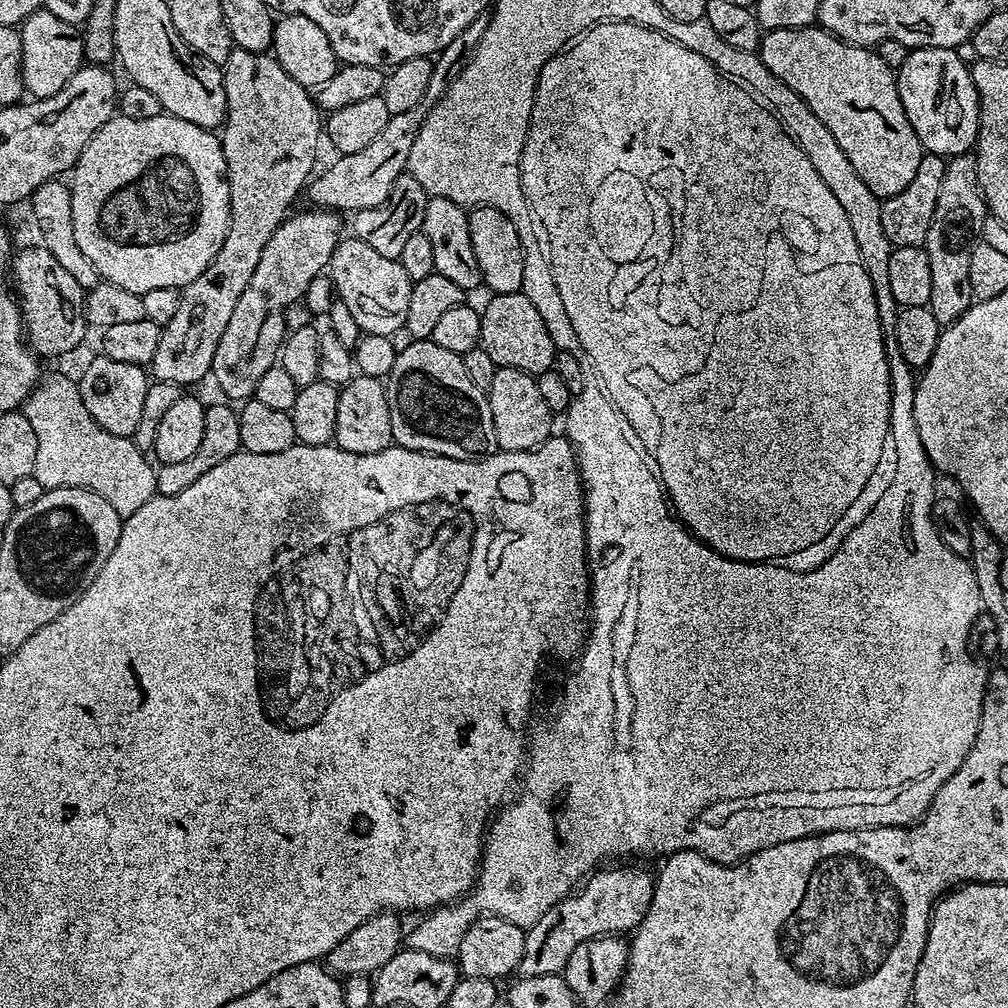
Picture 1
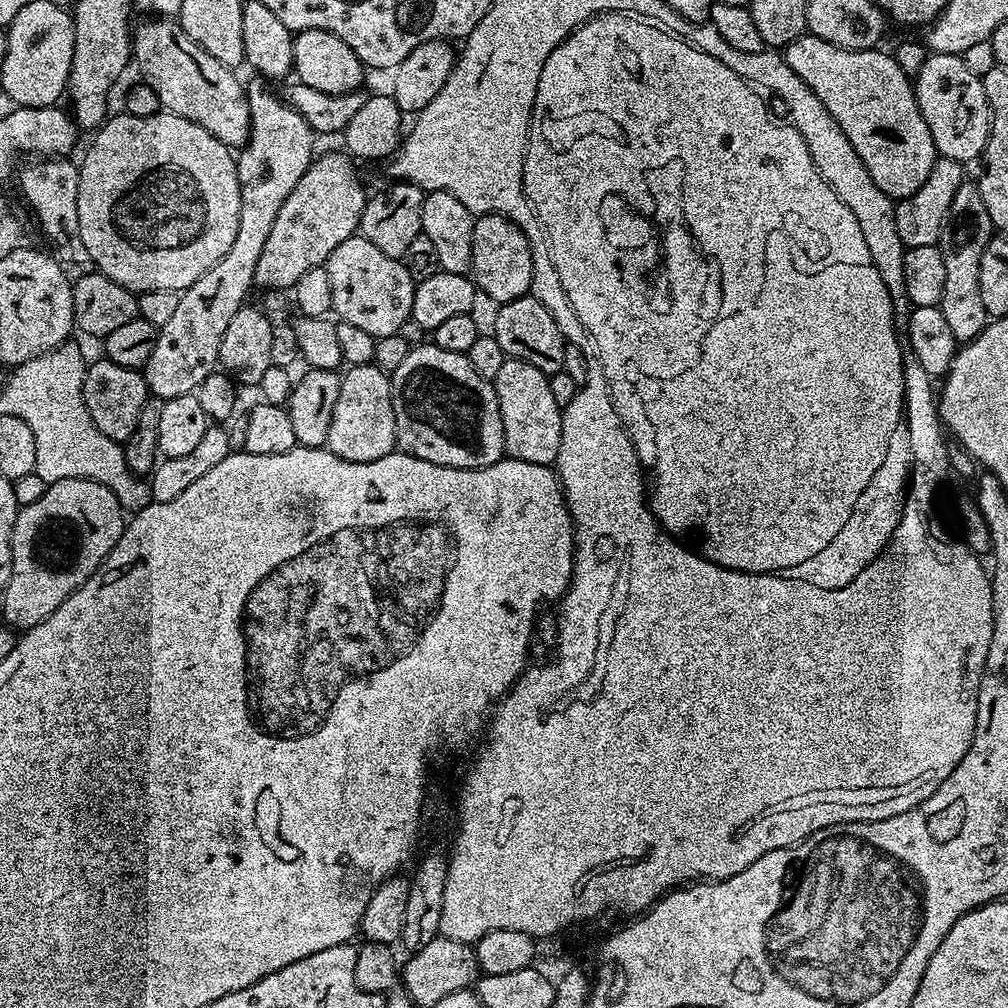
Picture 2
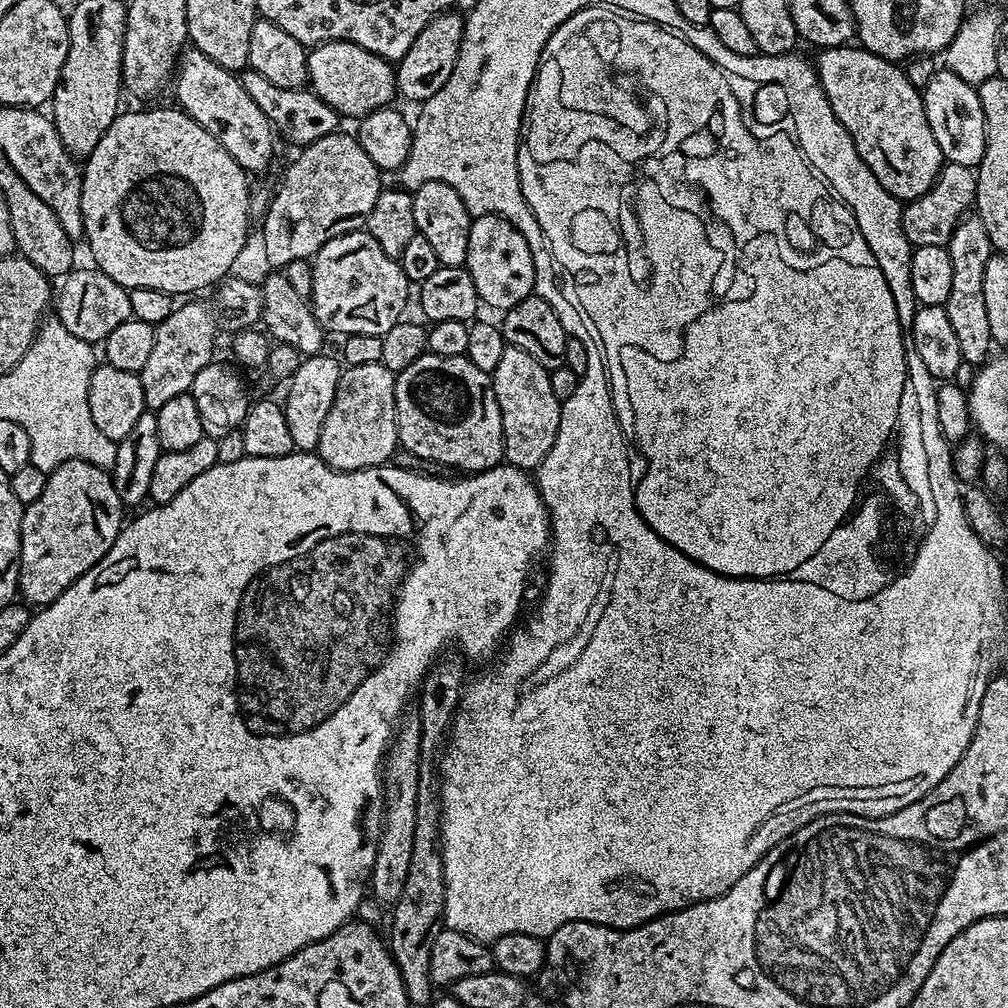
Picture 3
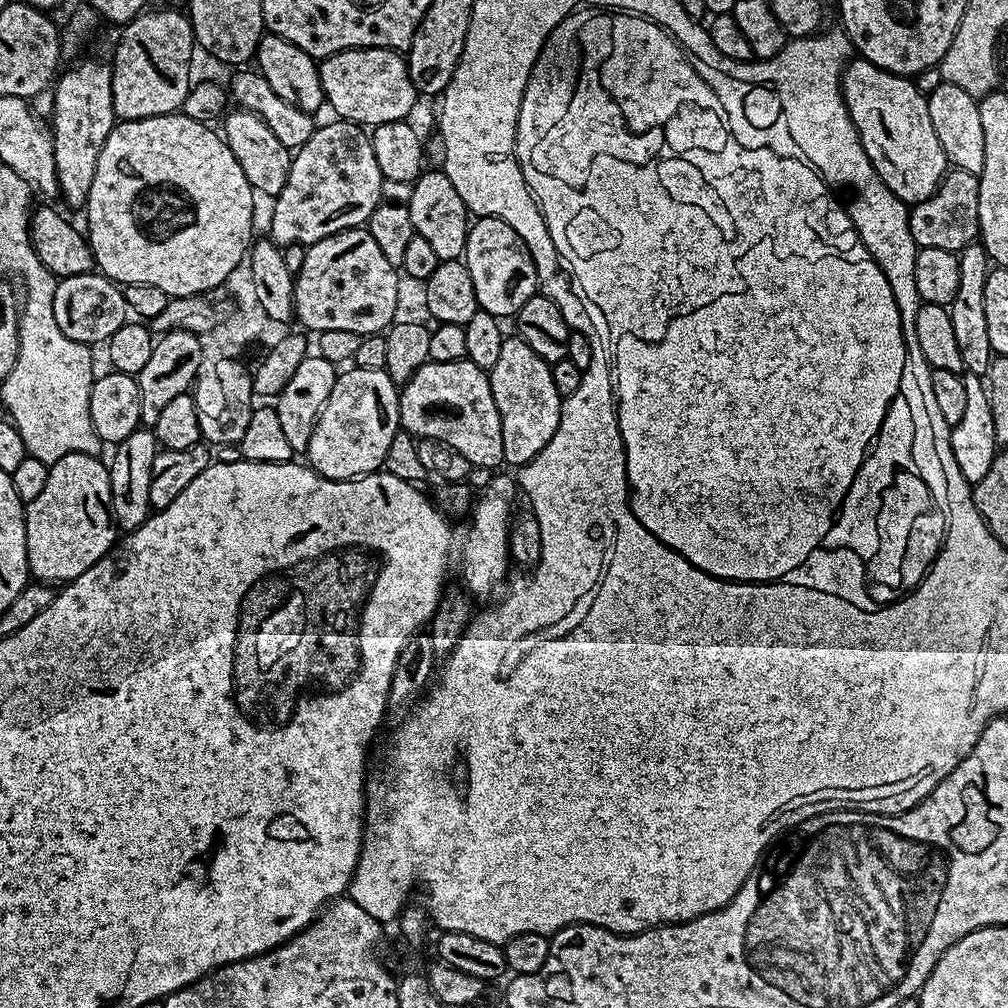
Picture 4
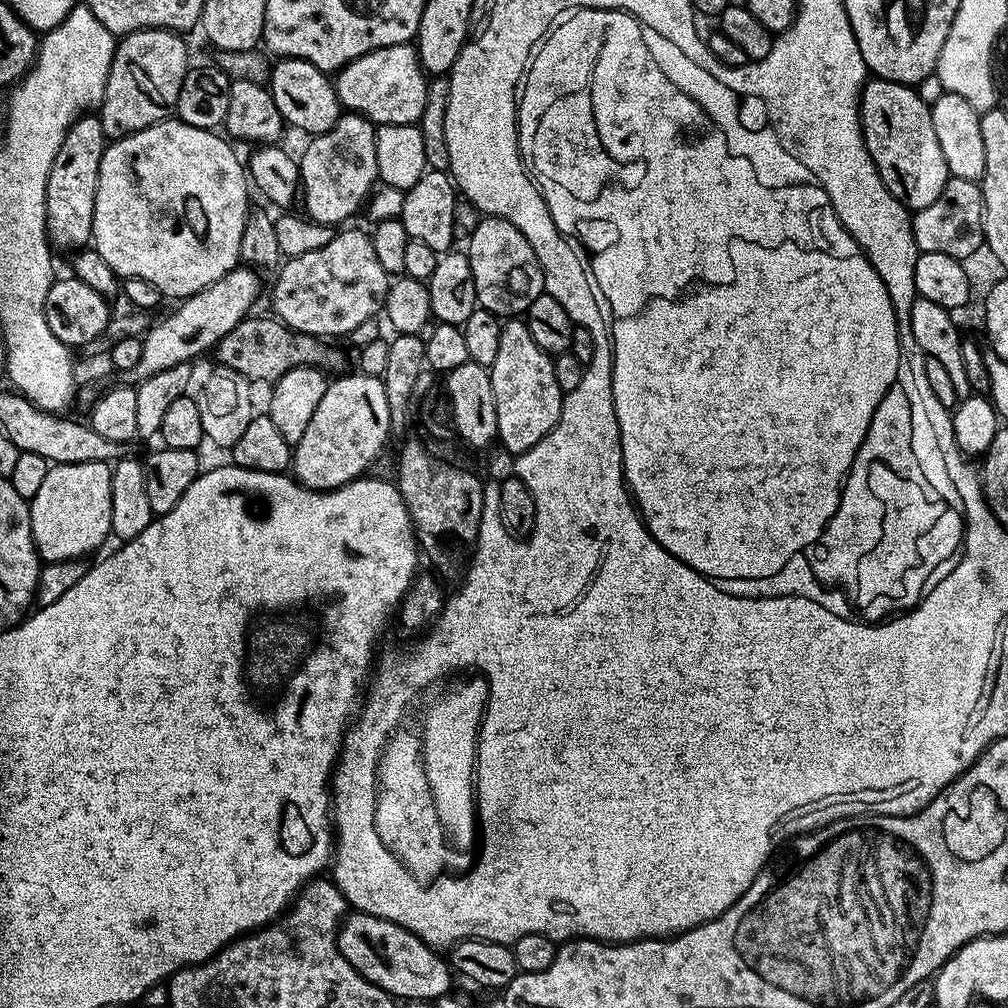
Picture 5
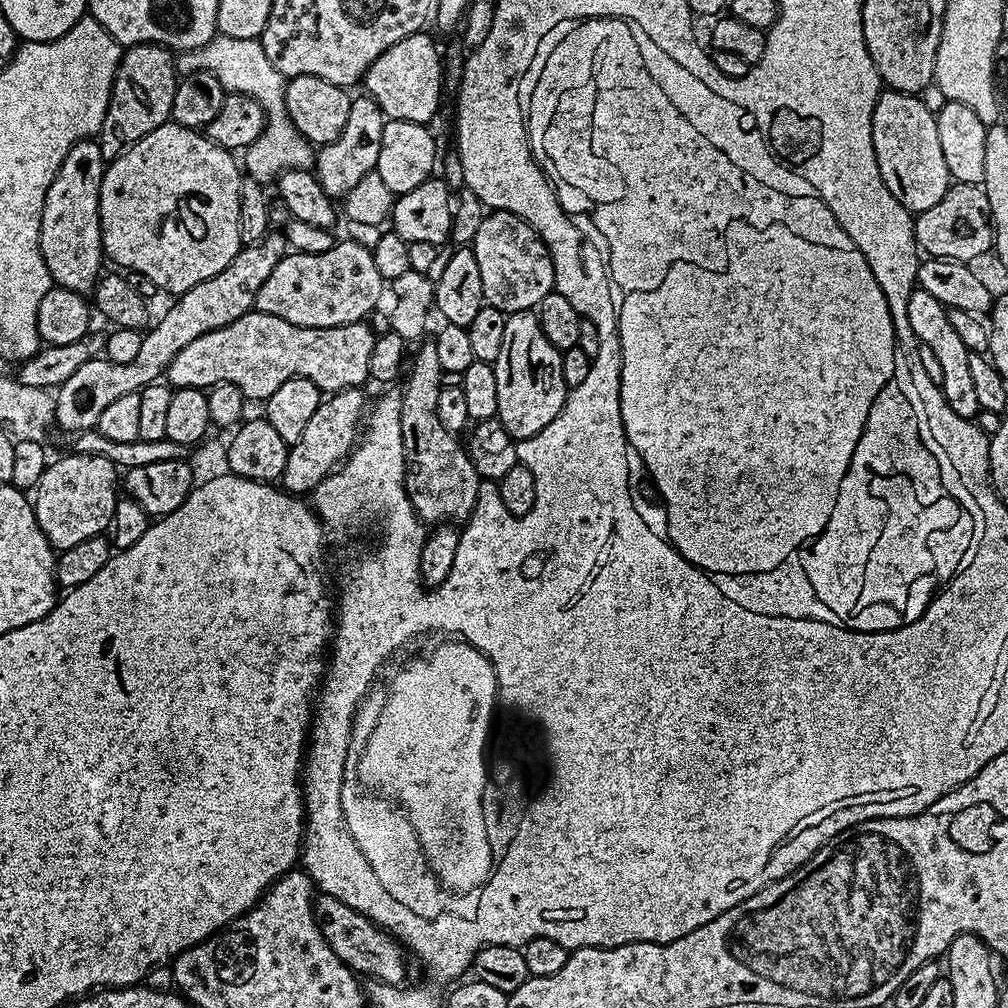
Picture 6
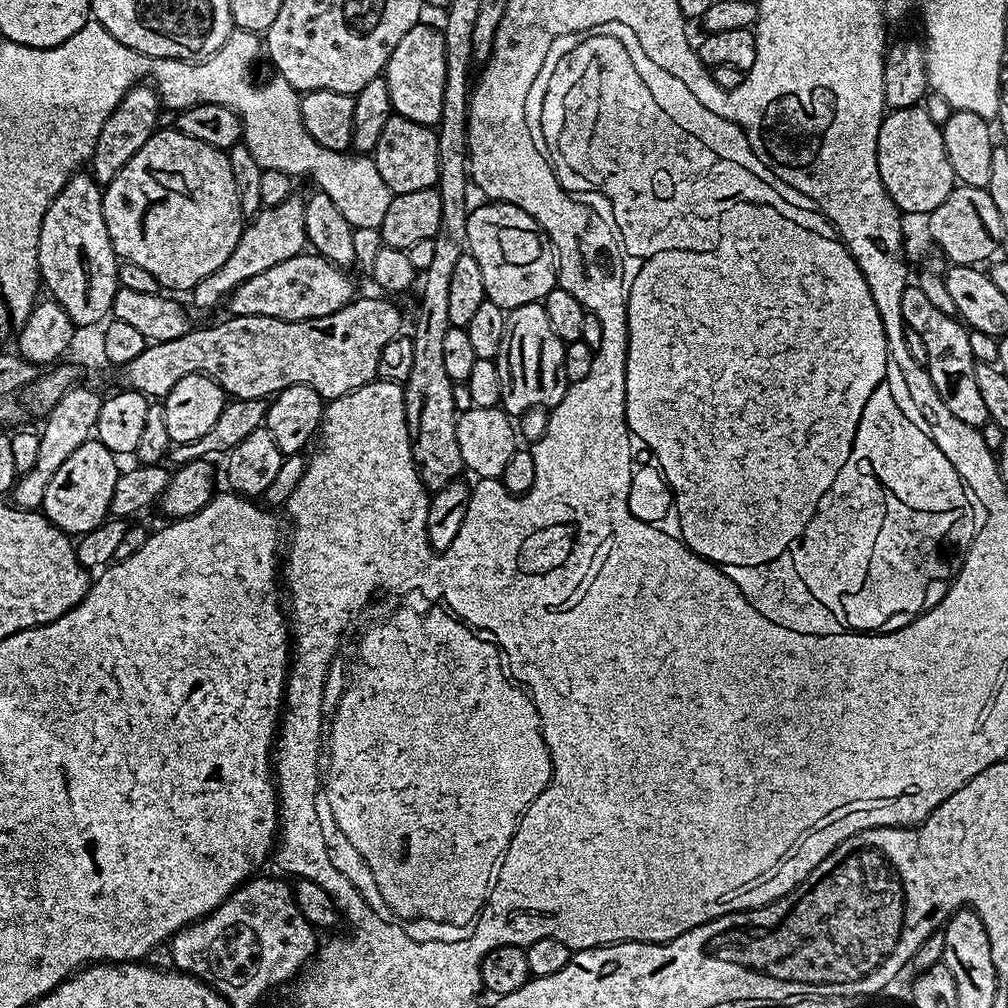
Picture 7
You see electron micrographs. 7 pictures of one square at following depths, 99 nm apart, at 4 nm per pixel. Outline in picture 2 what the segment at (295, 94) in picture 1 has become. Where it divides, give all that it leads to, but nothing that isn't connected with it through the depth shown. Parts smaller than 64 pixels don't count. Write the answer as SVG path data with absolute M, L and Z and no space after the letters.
M252 78L256 80L247 81L246 91L248 93L248 105L250 106L250 134L248 141L244 143L244 147L239 149L236 156L236 169L238 170L238 186L240 187L240 213L238 214L238 235L234 237L234 243L230 245L230 250L226 250L226 254L220 261L210 270L206 270L206 274L202 274L202 278L198 278L198 282L191 284L189 288L184 289L180 293L180 301L176 313L166 322L166 326L162 326L156 333L156 341L154 342L154 354L150 354L150 358L145 362L142 369L144 381L148 384L148 391L153 397L159 398L161 401L169 400L170 398L178 398L179 396L193 395L203 383L208 375L217 371L220 363L220 347L222 346L222 334L226 334L226 326L230 326L230 318L234 318L234 314L238 314L238 310L245 307L248 296L248 291L253 291L254 288L254 270L258 266L258 258L262 255L262 246L266 246L266 237L270 235L270 230L274 230L274 218L278 218L278 210L282 210L282 202L286 202L286 198L290 198L290 190L294 190L294 186L298 186L298 178L302 178L302 174L306 174L306 170L313 162L314 151L312 152L312 139L314 133L312 127L306 122L306 118L302 114L298 114L298 110L294 110L286 103L279 95L276 96L267 88L269 85L263 79Z

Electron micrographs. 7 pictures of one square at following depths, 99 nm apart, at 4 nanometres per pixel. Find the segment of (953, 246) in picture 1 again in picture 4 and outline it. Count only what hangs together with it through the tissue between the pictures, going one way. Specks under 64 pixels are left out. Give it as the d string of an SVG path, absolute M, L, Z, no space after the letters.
M977 242L958 253L958 290L947 305L950 322L954 325L954 338L958 342L958 355L962 357L964 372L987 377L994 353L990 346L990 333L986 327L986 278L990 271L988 252Z

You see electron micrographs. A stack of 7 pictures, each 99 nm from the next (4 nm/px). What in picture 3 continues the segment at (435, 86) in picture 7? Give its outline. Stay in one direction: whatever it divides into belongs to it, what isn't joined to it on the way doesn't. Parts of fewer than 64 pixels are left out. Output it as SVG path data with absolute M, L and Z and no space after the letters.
M345 40L318 44L308 52L308 84L311 91L315 92L318 98L322 98L322 102L326 102L344 118L348 116L359 118L379 108L389 107L395 101L392 99L397 99L398 96L395 67L378 54Z

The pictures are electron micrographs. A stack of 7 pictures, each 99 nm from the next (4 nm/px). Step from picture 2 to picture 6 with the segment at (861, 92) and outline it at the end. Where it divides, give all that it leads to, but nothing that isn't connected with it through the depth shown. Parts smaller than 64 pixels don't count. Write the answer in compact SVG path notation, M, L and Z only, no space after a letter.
M881 91L872 115L872 137L878 170L882 170L882 182L886 182L886 190L890 190L890 194L894 194L894 198L898 198L909 212L919 214L930 210L930 206L946 194L950 177L938 142L936 117L926 110L919 95Z

